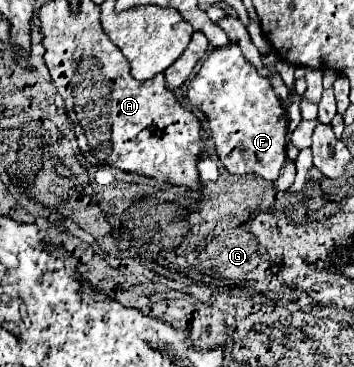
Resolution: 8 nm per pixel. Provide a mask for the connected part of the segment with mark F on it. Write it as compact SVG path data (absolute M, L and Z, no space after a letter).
M230 44L226 50L214 50L206 56L200 72L190 80L186 96L200 112L204 112L220 162L230 174L256 174L270 182L280 176L286 162L284 138L288 132L288 114L274 94L270 80L256 74L254 66L246 62L238 46Z

